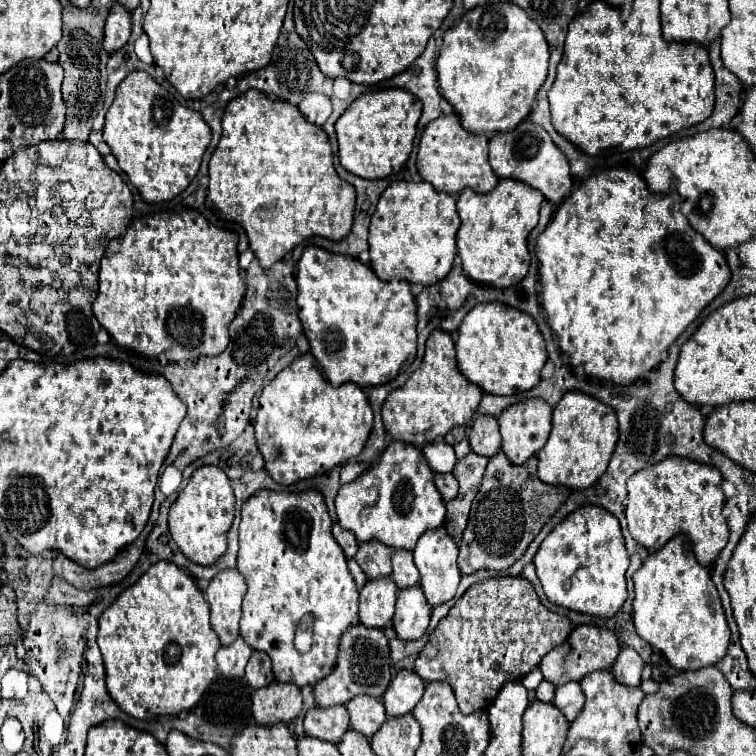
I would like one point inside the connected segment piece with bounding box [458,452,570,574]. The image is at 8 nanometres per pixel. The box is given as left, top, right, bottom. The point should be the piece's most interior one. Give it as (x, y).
(512, 504)

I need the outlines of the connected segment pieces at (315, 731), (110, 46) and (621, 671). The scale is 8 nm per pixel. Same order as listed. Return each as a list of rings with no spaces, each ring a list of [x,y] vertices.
[[[316,706],[306,712],[304,730],[308,736],[336,744],[348,730],[348,710],[344,706],[332,706],[332,708]]]
[[[116,2],[106,18],[104,26],[104,50],[114,54],[118,52],[130,38],[130,12],[122,10],[122,6]]]
[[[624,646],[616,658],[616,664],[612,666],[612,674],[622,684],[638,686],[642,668],[644,668],[644,660],[638,656],[638,652],[632,650],[630,646]]]

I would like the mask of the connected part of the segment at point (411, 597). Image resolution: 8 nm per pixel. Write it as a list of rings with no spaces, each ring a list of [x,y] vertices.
[[[412,586],[410,590],[400,590],[396,600],[394,614],[394,630],[402,640],[418,640],[428,624],[430,624],[432,606],[426,602],[420,586]]]

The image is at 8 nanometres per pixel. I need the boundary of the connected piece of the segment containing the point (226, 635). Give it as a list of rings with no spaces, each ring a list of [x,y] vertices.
[[[236,568],[222,570],[222,574],[216,574],[204,592],[210,604],[210,624],[222,644],[230,644],[238,638],[240,602],[244,592],[244,576]]]

